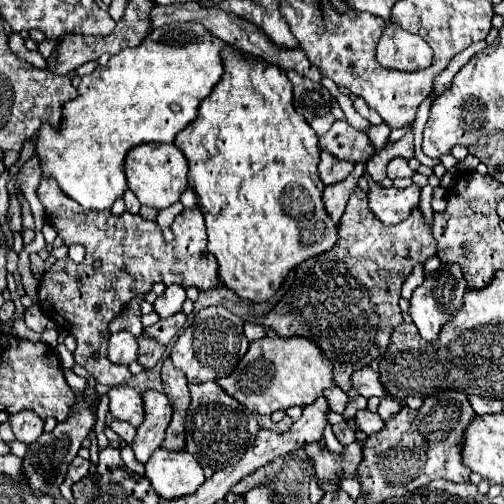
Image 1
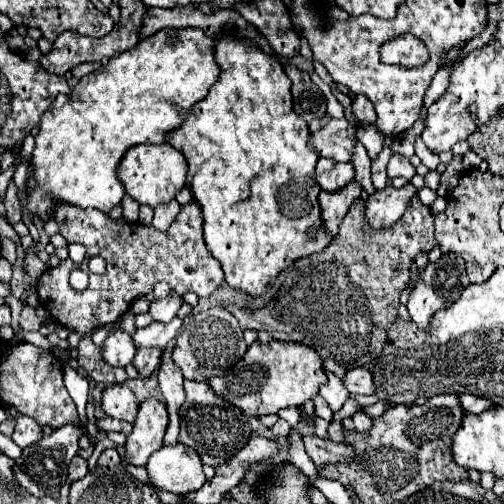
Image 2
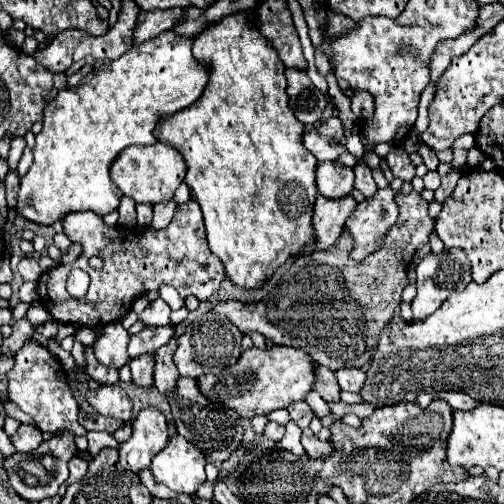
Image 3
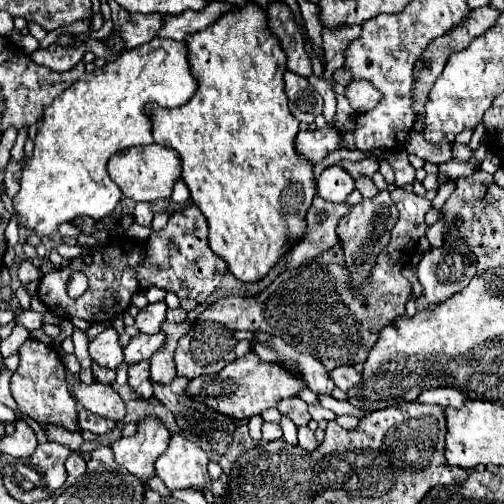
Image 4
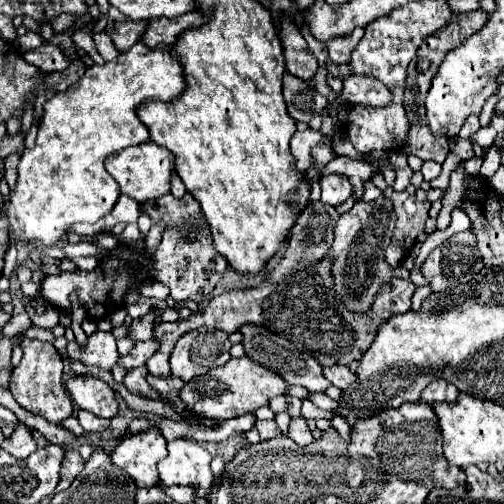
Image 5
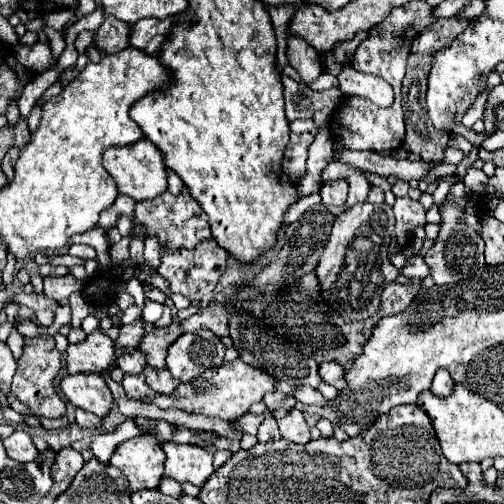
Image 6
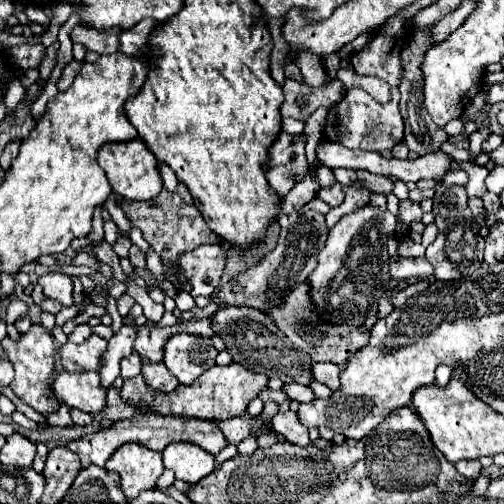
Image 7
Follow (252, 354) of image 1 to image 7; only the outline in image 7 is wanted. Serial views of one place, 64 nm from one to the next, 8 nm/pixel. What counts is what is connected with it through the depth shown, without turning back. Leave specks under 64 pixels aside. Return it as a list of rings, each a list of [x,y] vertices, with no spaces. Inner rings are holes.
[[[232,362],[228,366],[212,366],[208,372],[204,372],[204,376],[200,376],[200,380],[194,380],[190,386],[180,384],[180,386],[176,386],[176,390],[172,390],[168,394],[148,388],[142,376],[128,378],[128,380],[124,380],[120,394],[126,404],[140,406],[140,408],[146,406],[160,416],[172,414],[172,416],[188,416],[188,418],[226,420],[226,418],[234,418],[234,416],[240,416],[242,412],[246,412],[248,402],[252,398],[256,398],[258,392],[264,388],[266,388],[264,374],[256,374],[256,372],[246,370],[240,364]]]

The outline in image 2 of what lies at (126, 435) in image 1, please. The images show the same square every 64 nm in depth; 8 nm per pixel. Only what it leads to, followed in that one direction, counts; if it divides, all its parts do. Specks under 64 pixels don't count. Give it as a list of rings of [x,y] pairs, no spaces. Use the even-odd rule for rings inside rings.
[[[98,418],[96,426],[98,426],[98,430],[104,430],[104,432],[124,432],[124,434],[132,432],[132,424],[120,422],[114,418]]]

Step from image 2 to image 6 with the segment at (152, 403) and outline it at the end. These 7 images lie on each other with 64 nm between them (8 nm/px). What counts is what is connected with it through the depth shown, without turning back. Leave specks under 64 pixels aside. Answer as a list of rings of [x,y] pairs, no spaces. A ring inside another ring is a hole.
[[[150,434],[120,444],[108,464],[120,468],[130,482],[130,490],[138,492],[146,488],[158,488],[164,474],[164,458],[166,456],[160,440]]]

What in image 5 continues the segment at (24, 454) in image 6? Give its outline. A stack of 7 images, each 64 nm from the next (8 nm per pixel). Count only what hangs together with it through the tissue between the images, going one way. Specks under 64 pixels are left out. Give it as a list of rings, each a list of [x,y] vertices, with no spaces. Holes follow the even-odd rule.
[[[18,424],[18,428],[14,430],[14,434],[2,442],[2,448],[4,448],[6,452],[10,452],[14,458],[24,460],[24,458],[28,458],[32,452],[36,452],[36,442],[34,442],[34,438],[32,438],[30,428],[26,428],[24,424]]]

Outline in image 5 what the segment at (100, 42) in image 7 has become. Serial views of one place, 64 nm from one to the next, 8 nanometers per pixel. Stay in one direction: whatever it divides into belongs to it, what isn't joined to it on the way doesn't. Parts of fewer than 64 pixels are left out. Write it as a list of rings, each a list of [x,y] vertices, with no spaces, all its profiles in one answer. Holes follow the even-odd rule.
[[[110,8],[106,34],[110,36],[110,40],[112,40],[112,44],[116,46],[118,52],[124,52],[124,50],[132,48],[140,40],[144,30],[146,30],[146,22],[144,20],[133,21],[124,18],[116,8]]]

